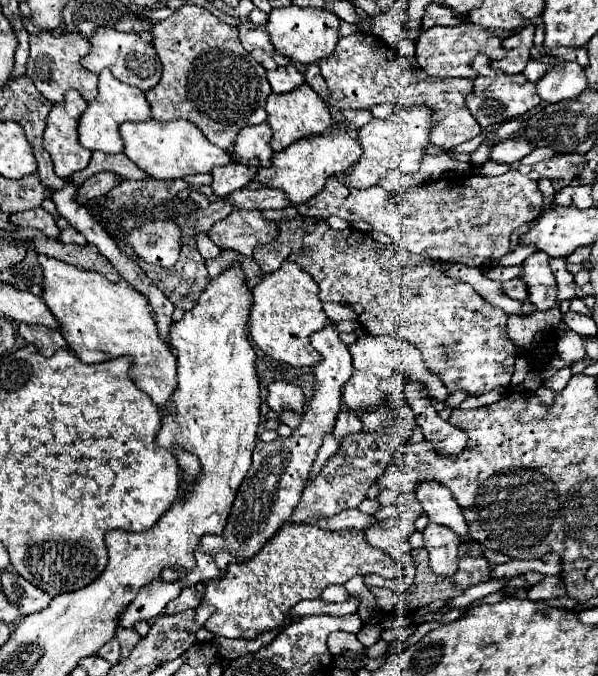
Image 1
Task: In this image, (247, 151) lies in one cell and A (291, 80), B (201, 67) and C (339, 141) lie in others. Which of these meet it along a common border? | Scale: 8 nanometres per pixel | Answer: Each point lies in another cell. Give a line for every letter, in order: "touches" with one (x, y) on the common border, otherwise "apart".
A: apart
B: touches (245, 127)
C: touches (270, 164)

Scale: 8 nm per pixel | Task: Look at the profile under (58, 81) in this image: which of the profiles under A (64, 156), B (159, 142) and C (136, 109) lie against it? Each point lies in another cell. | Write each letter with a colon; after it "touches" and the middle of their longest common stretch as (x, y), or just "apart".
A: touches (74, 89)
B: apart
C: touches (97, 90)

